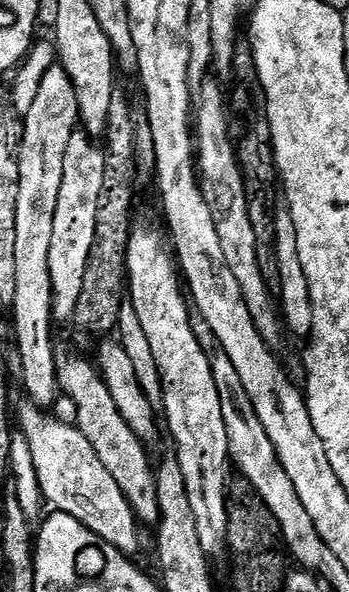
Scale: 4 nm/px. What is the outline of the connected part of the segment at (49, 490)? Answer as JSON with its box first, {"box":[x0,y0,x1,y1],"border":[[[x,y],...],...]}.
{"box":[18,401,140,556],"border":[[[30,401],[18,411],[19,432],[27,439],[39,487],[45,500],[86,525],[96,536],[114,545],[124,555],[136,556],[140,547],[139,522],[118,481],[98,458],[94,445],[79,427],[64,423]]]}

